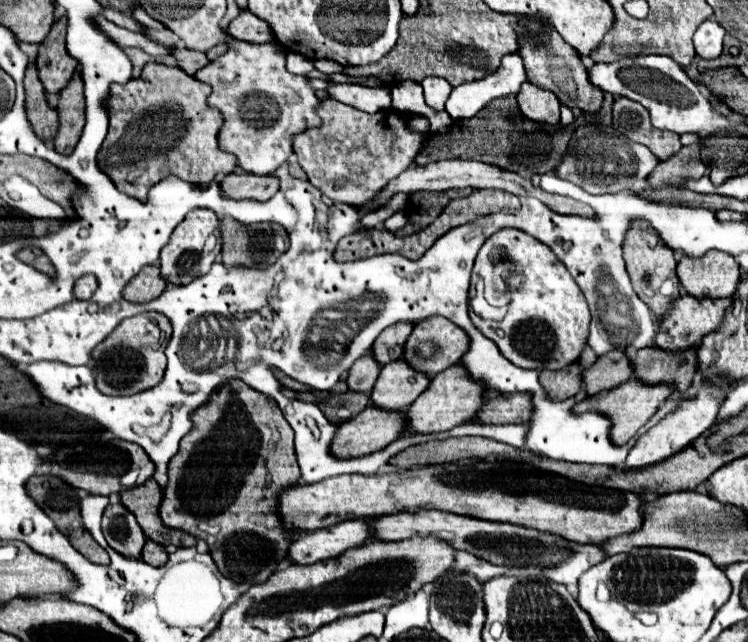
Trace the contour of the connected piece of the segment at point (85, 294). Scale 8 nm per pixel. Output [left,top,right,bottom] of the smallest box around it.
[74,275,98,301]

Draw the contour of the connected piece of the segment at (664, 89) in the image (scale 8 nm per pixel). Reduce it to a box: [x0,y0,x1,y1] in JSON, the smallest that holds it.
[588,55,732,137]

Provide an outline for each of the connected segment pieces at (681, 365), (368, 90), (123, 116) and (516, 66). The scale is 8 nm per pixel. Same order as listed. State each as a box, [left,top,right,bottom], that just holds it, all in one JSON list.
[[634,349,698,393],[326,81,392,113],[98,63,236,201],[446,53,526,121]]

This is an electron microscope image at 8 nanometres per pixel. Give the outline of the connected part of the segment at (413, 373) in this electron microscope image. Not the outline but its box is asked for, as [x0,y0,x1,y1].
[370,357,430,411]

